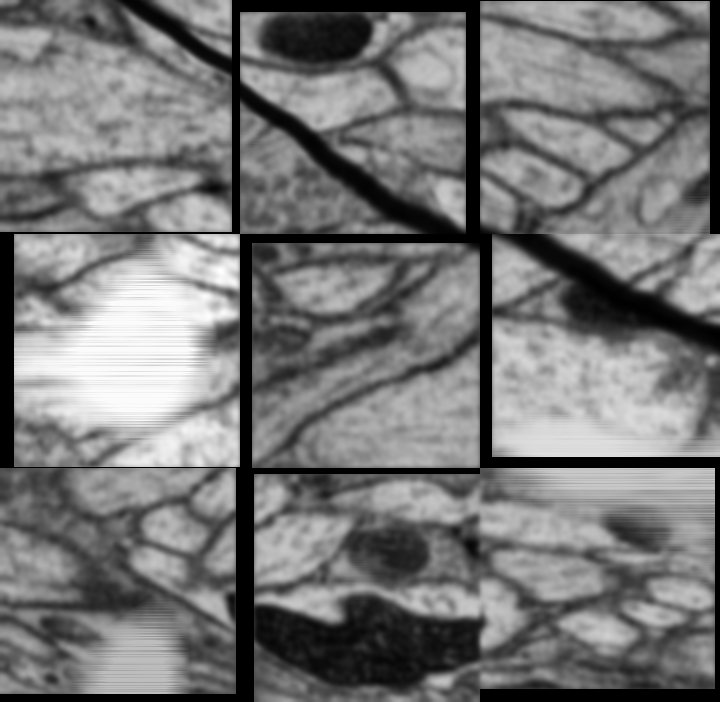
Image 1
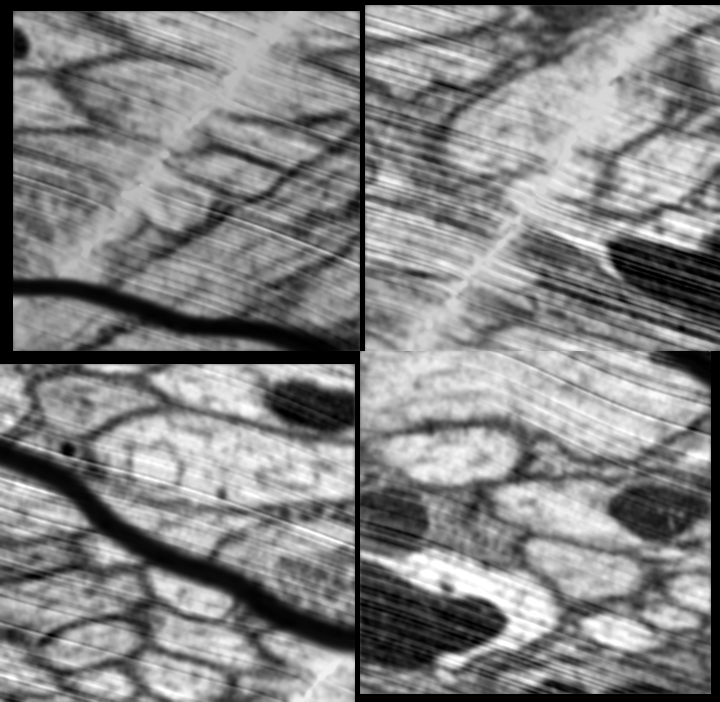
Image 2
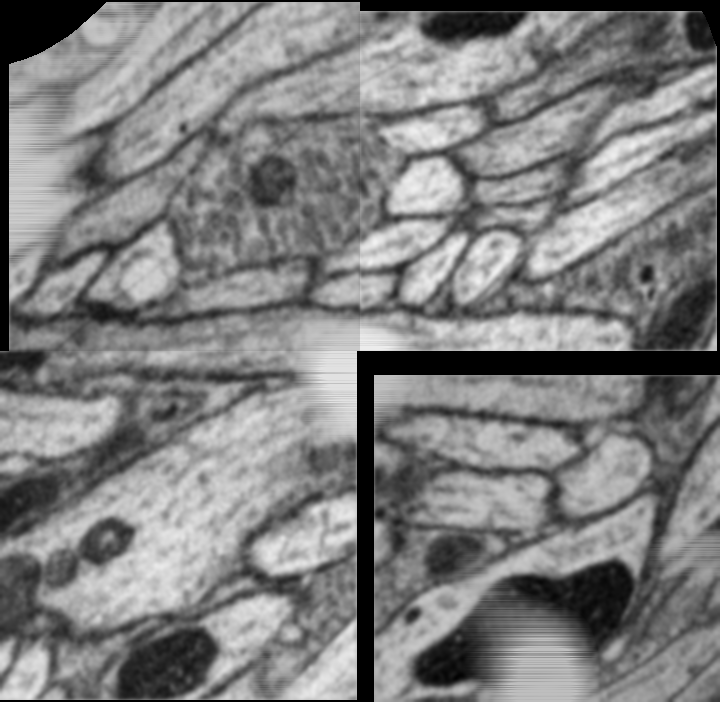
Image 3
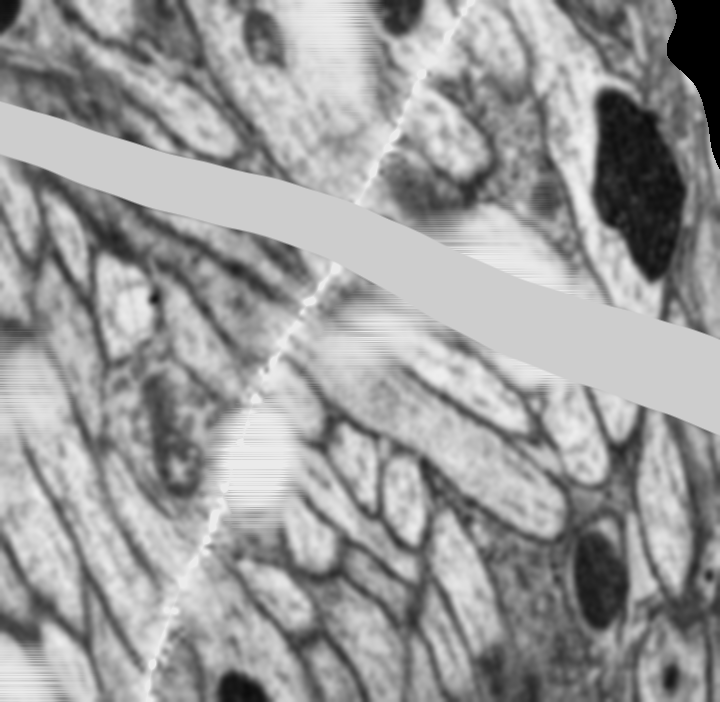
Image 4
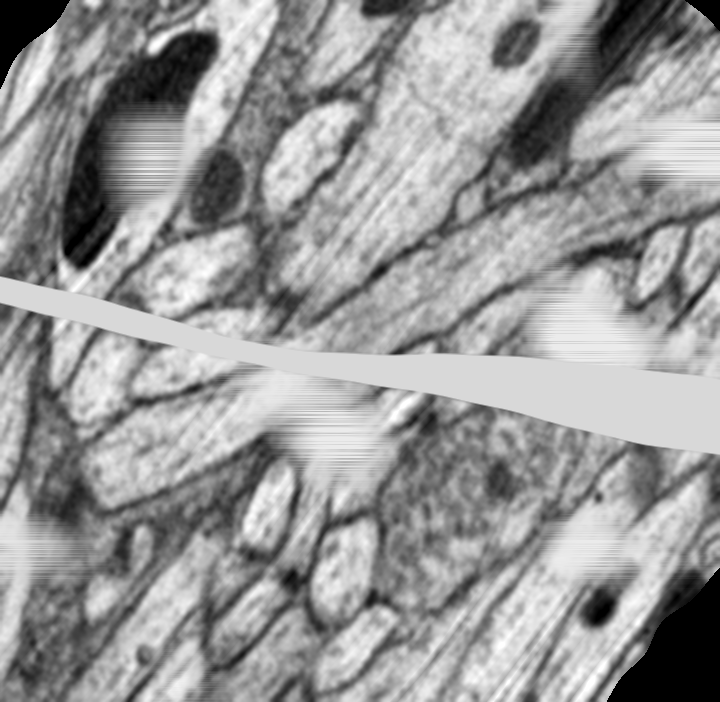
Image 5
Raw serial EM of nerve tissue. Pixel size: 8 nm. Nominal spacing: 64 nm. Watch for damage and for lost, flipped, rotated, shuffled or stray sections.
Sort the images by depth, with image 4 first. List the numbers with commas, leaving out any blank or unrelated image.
4, 3, 5, 2, 1

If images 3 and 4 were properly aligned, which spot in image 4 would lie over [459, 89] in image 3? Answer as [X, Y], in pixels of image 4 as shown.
[288, 658]

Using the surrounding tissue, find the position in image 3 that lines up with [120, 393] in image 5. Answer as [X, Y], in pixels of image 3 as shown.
[603, 449]

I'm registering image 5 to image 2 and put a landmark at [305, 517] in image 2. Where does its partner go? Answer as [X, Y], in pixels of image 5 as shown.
[520, 549]

